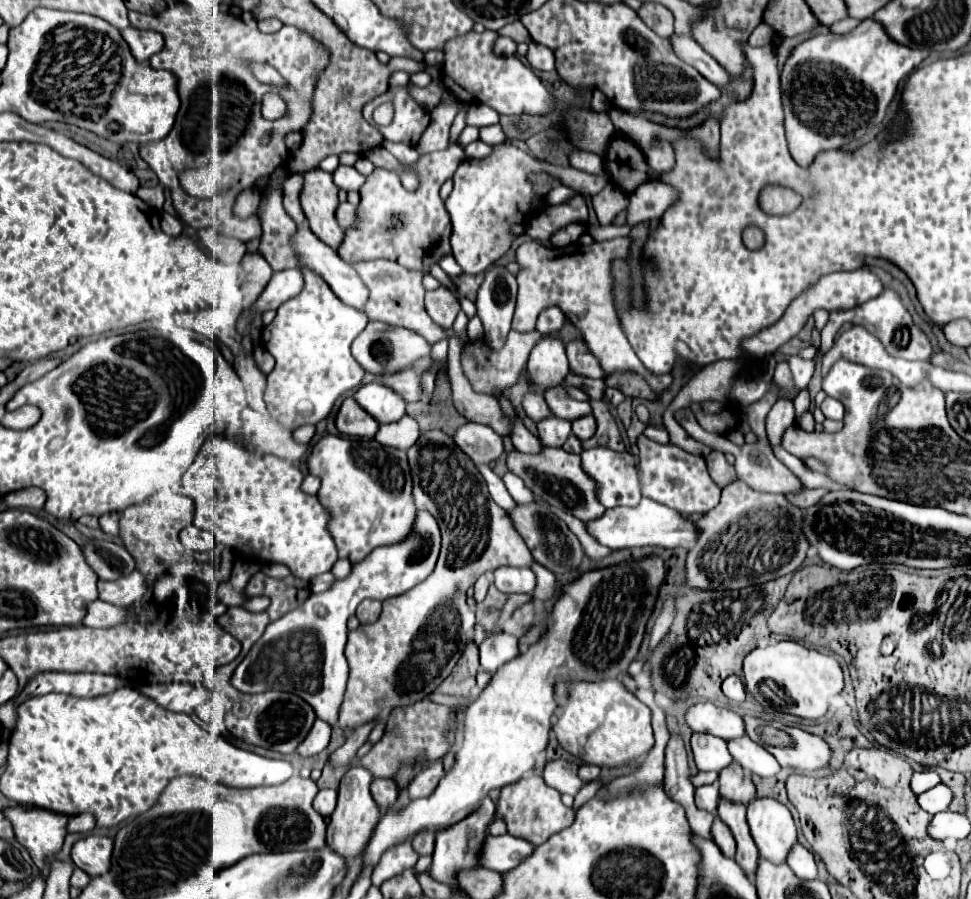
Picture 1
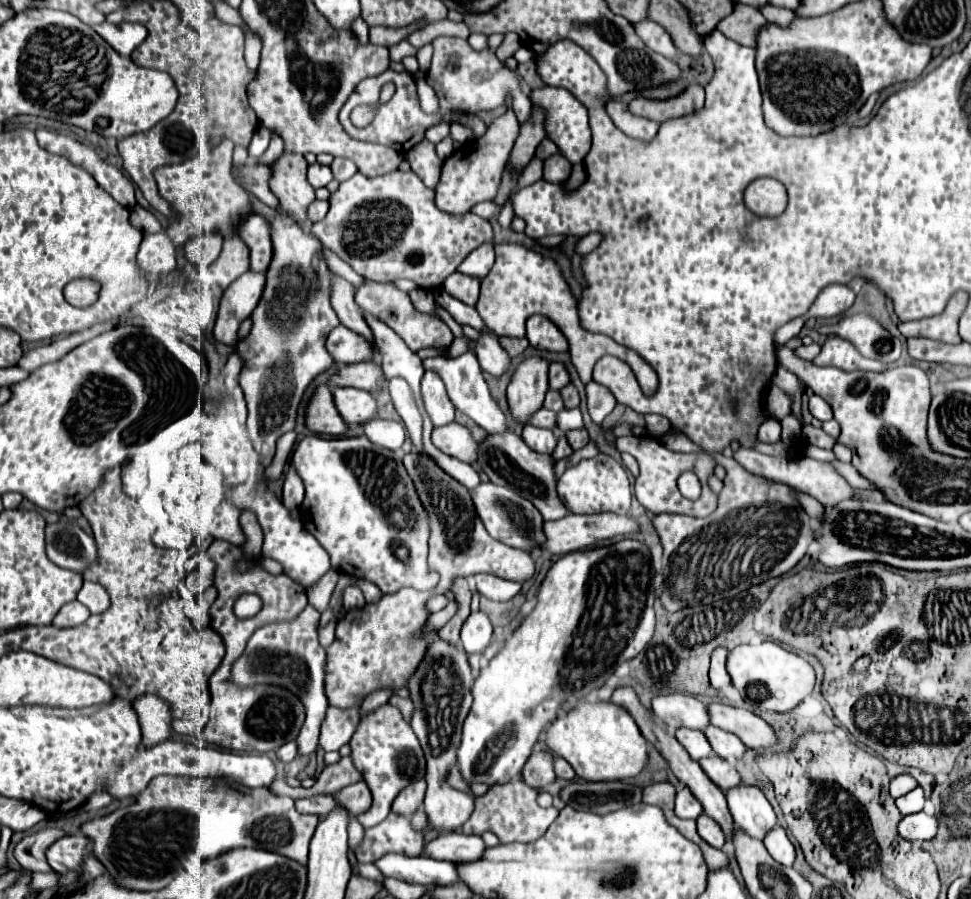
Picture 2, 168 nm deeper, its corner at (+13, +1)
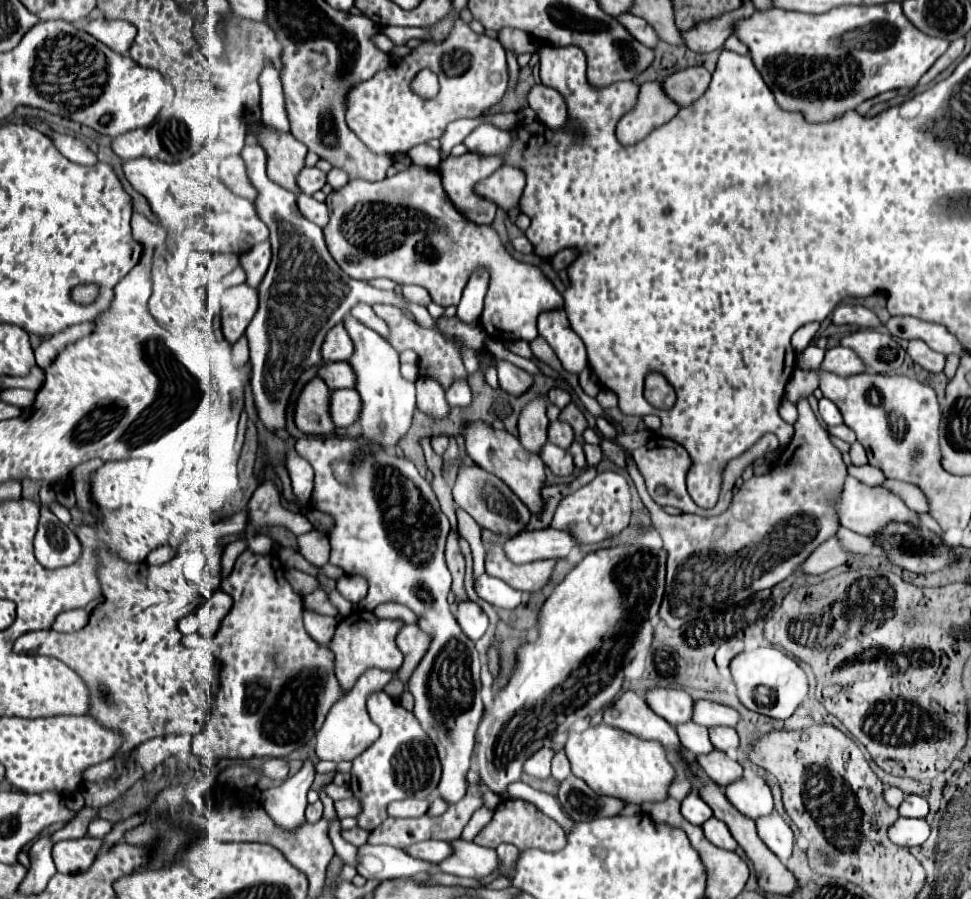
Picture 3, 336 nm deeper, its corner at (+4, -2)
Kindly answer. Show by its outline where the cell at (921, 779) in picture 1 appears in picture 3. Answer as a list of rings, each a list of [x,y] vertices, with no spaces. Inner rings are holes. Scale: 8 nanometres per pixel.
[[[886,788],[884,790],[884,802],[888,802],[888,806],[898,808],[902,800],[904,800],[904,792],[900,788]]]

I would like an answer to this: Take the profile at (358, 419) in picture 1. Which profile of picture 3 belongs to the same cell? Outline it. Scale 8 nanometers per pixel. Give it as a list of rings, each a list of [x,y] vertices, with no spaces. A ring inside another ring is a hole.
[[[312,378],[300,392],[294,408],[294,424],[304,434],[332,434],[334,424],[328,412],[330,390],[320,378]]]

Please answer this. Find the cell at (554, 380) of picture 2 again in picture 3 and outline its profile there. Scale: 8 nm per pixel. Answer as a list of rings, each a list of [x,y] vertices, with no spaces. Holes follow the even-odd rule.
[[[552,388],[552,390],[548,392],[548,398],[550,398],[550,402],[552,402],[554,406],[558,406],[560,410],[570,404],[570,394],[564,392],[562,388]]]

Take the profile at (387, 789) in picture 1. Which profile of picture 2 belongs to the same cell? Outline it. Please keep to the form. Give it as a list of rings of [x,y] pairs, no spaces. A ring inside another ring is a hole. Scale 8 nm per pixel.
[[[359,781],[359,783],[353,783],[353,785],[343,787],[343,789],[335,795],[335,799],[337,799],[351,815],[355,815],[355,817],[361,815],[361,813],[365,813],[365,811],[371,807],[371,803],[373,803],[371,791],[369,791],[369,787],[367,787],[365,781]]]

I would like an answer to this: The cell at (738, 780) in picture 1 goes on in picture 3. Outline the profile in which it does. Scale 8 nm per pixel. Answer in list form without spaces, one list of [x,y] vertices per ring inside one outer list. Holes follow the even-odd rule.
[[[720,750],[700,754],[696,756],[696,762],[720,786],[726,786],[742,776],[742,766],[736,760],[730,760],[726,754],[720,754]]]

